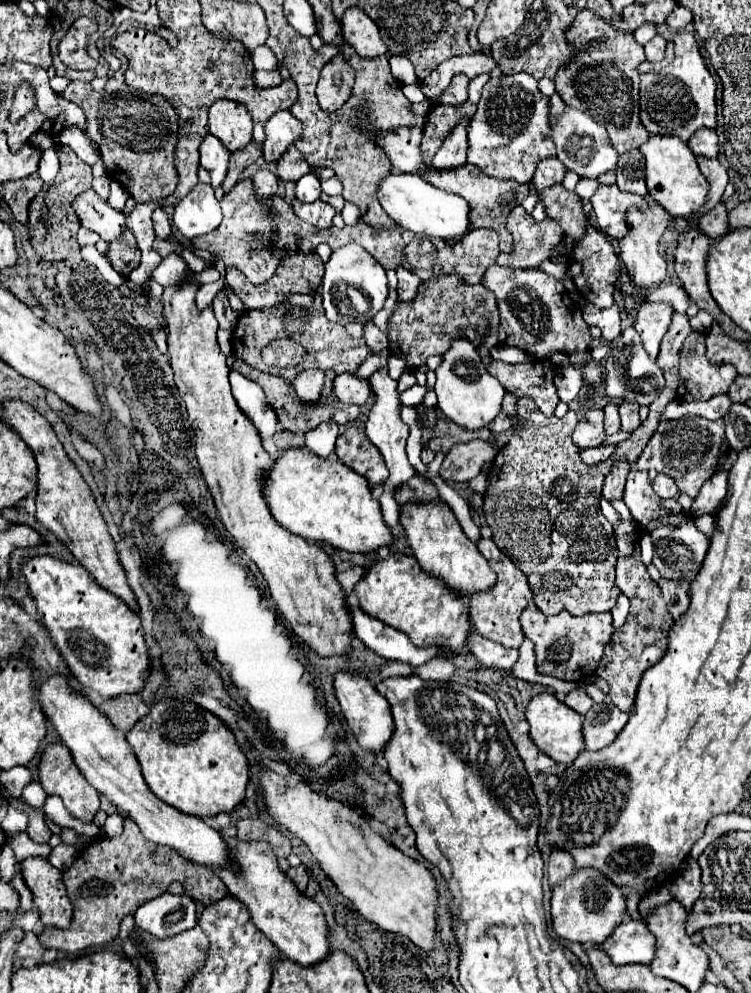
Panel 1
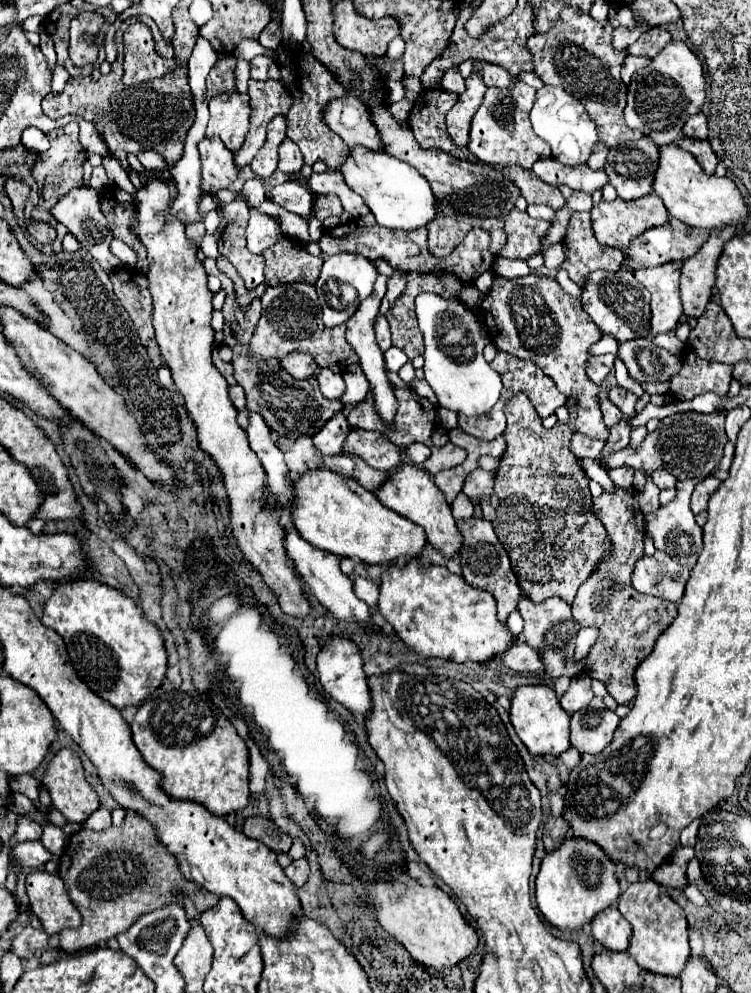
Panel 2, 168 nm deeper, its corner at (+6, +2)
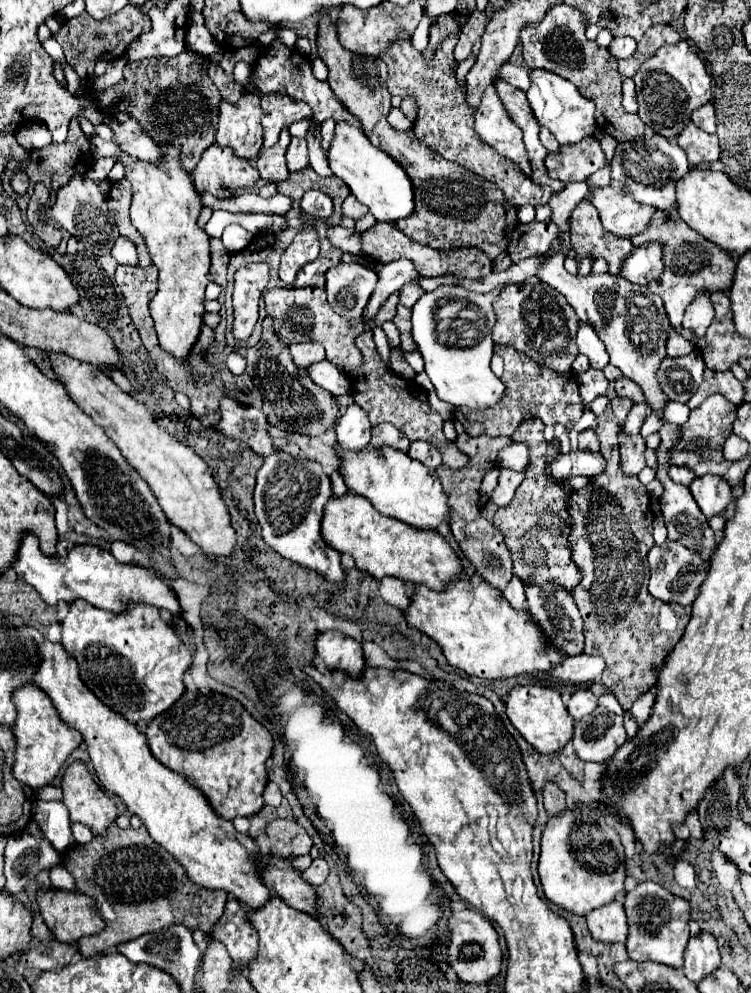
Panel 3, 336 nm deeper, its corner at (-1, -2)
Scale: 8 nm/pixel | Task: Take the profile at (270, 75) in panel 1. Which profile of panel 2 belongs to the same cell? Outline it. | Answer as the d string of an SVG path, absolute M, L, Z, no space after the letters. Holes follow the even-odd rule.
M250 80L248 86L250 96L250 132L246 136L244 146L236 152L236 166L248 166L252 158L258 154L262 144L266 142L266 126L274 116L286 116L288 108L292 106L290 92L278 80L256 82Z

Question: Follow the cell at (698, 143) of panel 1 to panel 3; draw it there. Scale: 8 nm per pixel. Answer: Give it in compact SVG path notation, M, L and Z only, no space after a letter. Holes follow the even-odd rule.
M707 104L705 108L697 108L691 114L691 120L697 128L701 128L707 134L715 134L715 114L713 114L713 104Z

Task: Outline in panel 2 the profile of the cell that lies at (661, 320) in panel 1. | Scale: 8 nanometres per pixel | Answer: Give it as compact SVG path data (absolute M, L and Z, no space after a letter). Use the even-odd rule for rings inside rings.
M680 262L638 270L634 276L652 292L652 334L674 330L678 318L682 316L682 304L678 296Z

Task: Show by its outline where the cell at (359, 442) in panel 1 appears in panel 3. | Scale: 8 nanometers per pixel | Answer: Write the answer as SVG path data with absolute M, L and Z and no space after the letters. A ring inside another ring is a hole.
M379 424L373 428L371 432L371 442L373 448L383 448L383 446L391 446L395 450L407 452L409 450L409 440L397 430L393 428L393 424Z

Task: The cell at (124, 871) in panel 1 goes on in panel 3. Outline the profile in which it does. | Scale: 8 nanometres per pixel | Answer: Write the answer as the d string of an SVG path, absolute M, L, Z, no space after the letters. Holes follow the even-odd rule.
M111 824L105 834L93 836L89 844L75 844L63 856L63 866L75 878L77 890L97 902L97 910L105 922L103 932L77 942L83 958L91 958L97 952L105 952L141 934L157 932L175 922L185 924L189 930L201 928L209 932L227 902L227 892L211 892L193 884L171 854L151 840L145 826L123 830Z

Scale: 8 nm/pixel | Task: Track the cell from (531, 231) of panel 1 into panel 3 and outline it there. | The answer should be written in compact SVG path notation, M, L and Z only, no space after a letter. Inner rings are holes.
M547 220L547 222L529 222L529 224L517 224L511 234L511 244L507 248L513 262L521 262L529 256L539 256L547 252L551 246L551 240L555 240L555 234L559 234L559 228Z

